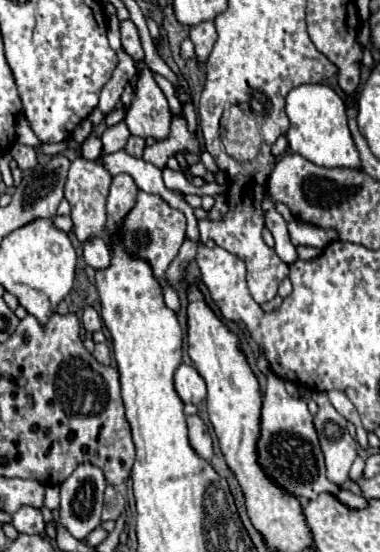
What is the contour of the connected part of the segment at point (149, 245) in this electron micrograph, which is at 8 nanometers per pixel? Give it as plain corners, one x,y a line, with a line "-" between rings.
140,191
134,209
124,219
120,237
126,249
136,257
146,259
152,265
154,277
162,279
170,261
178,255
178,249
186,237
186,217
180,211
172,209
160,195
150,195

